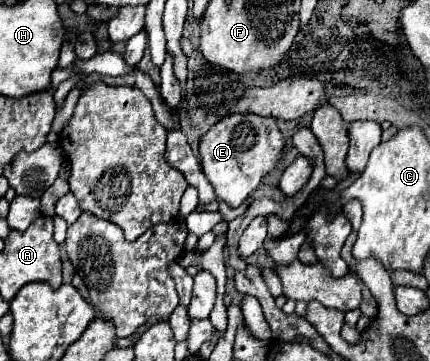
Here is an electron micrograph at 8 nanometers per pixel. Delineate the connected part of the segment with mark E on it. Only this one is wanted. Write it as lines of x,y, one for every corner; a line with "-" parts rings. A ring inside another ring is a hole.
245,112
231,114
213,124
199,140
199,162
215,190
217,200
227,202
231,208
239,208
249,192
259,186
261,178
275,168
283,144
283,134
273,118

